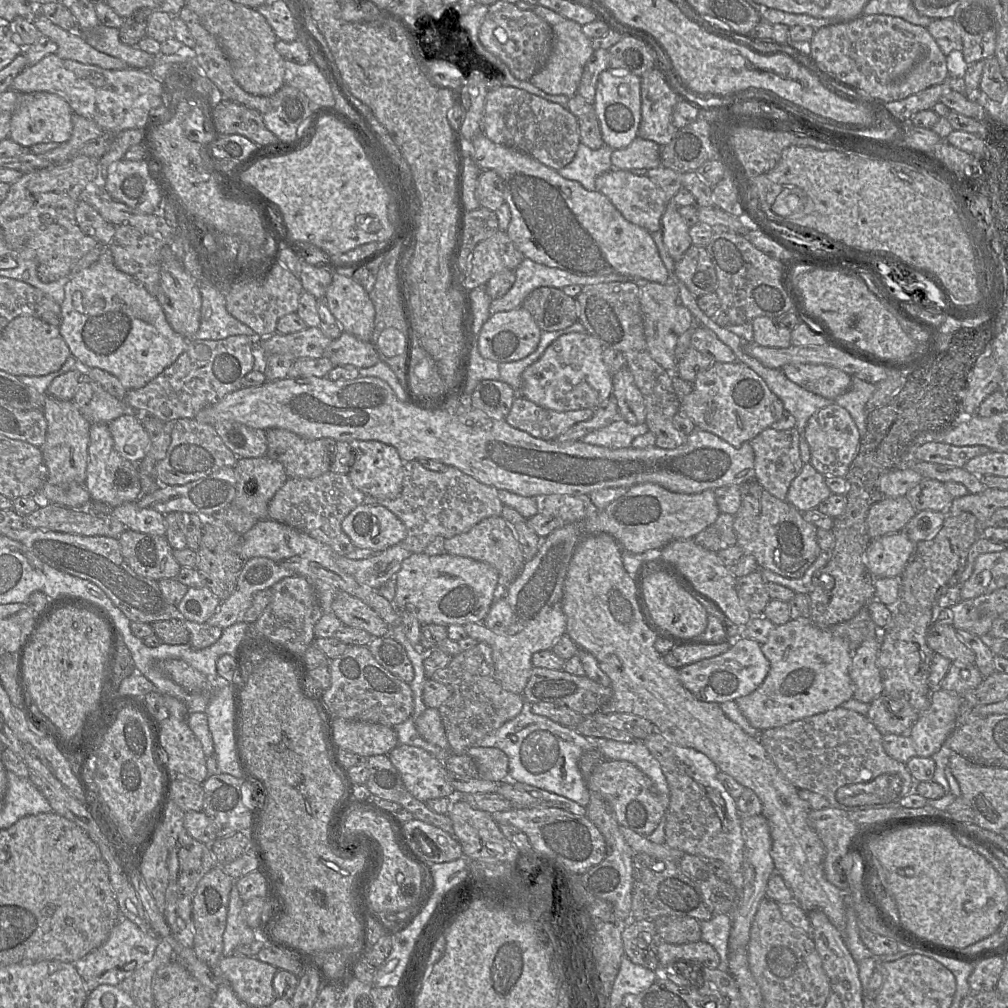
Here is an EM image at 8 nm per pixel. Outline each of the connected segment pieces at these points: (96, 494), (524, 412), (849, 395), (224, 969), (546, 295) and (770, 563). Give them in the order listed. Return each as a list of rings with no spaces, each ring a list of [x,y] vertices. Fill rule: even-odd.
[[[91,424],[89,437],[85,487],[96,507],[114,508],[124,503],[136,502],[142,495],[137,465],[118,454],[106,424]]]
[[[517,395],[505,421],[543,440],[555,440],[573,425],[593,417],[596,409],[556,411]]]
[[[857,377],[851,378],[850,389],[839,395],[835,399],[835,403],[850,413],[862,438],[866,433],[867,427],[866,403],[876,390],[876,385]]]
[[[222,956],[217,965],[219,981],[226,981],[249,1007],[265,1007],[277,998],[273,977],[277,968],[254,956]]]
[[[536,288],[524,299],[521,307],[530,312],[542,331],[562,330],[579,319],[576,298],[560,288]]]
[[[757,480],[739,485],[741,506],[734,515],[734,530],[744,554],[751,554],[759,568],[768,569],[781,576],[798,579],[821,553],[817,541],[818,528],[807,522],[795,506],[768,492]]]

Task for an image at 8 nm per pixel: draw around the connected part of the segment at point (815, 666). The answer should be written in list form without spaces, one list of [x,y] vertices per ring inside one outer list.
[[[810,617],[774,627],[761,650],[770,662],[766,678],[755,691],[735,700],[750,724],[760,731],[834,710],[853,698],[850,666],[855,650],[844,638],[815,625]]]

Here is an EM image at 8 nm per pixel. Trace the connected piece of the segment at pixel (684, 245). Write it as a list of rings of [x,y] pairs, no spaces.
[[[668,201],[668,207],[661,218],[661,229],[663,241],[669,255],[678,261],[685,251],[691,246],[692,241],[689,235],[689,227],[683,220],[673,201]]]

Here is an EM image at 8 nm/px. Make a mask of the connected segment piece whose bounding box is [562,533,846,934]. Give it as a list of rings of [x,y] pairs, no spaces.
[[[607,533],[584,535],[571,558],[566,579],[562,608],[566,617],[566,634],[580,649],[591,653],[601,670],[610,678],[612,697],[599,712],[628,713],[643,717],[657,727],[669,742],[695,749],[711,759],[717,768],[745,788],[753,790],[762,802],[762,815],[767,819],[772,839],[771,856],[778,873],[791,890],[794,902],[805,912],[822,911],[842,934],[846,923],[844,893],[829,883],[823,872],[825,848],[809,824],[808,802],[798,795],[798,788],[778,769],[757,737],[748,735],[722,711],[716,702],[698,700],[679,680],[678,669],[668,666],[654,647],[657,636],[644,624],[639,609],[636,580],[625,570],[622,549]]]

